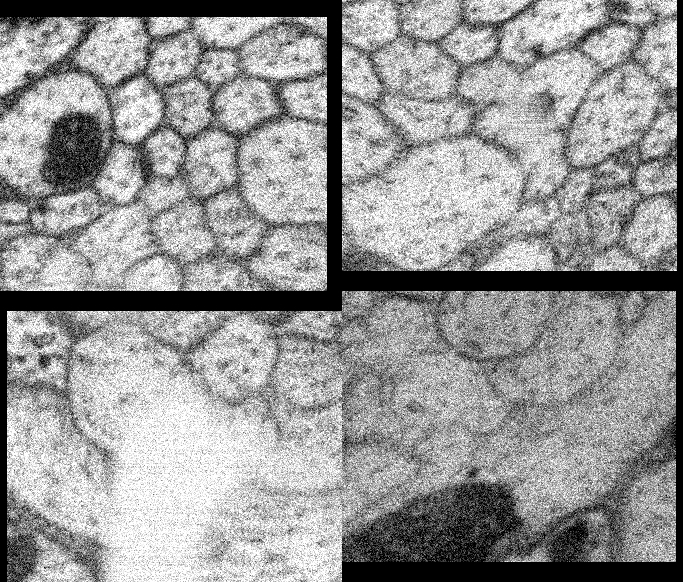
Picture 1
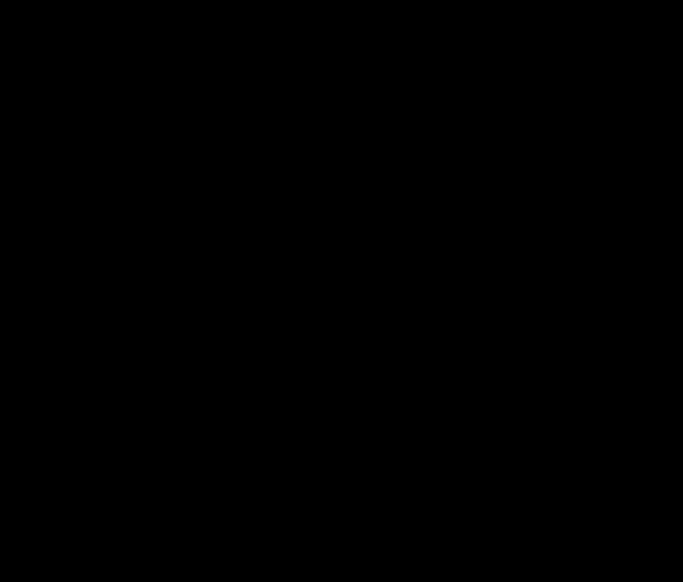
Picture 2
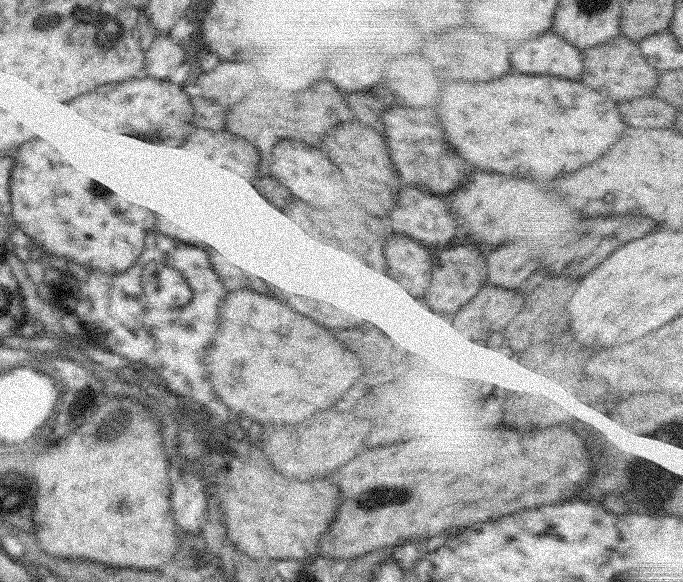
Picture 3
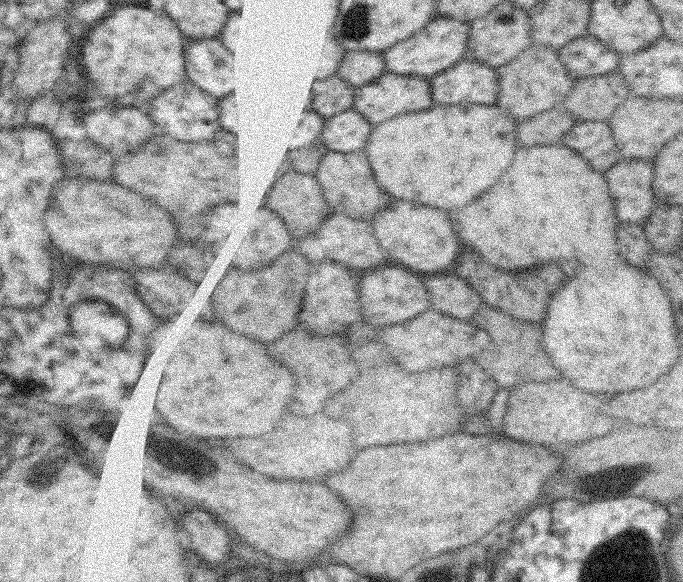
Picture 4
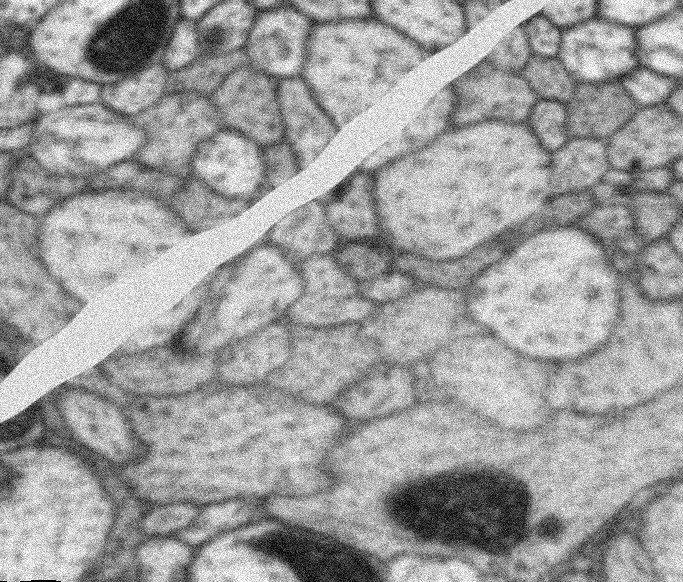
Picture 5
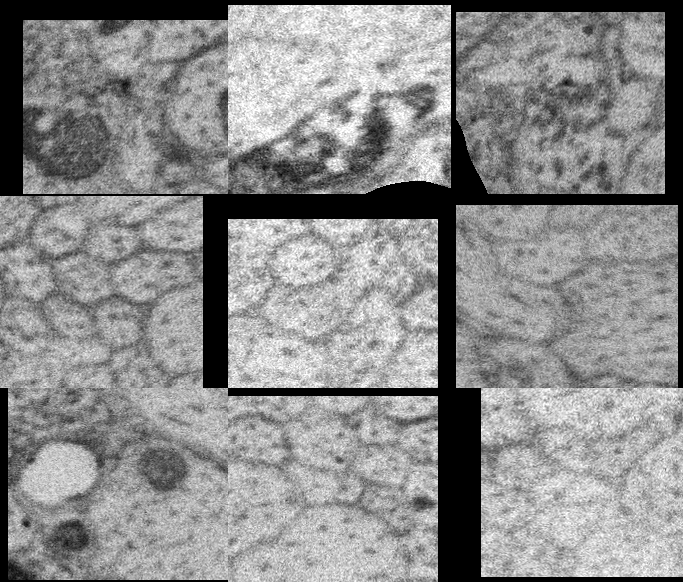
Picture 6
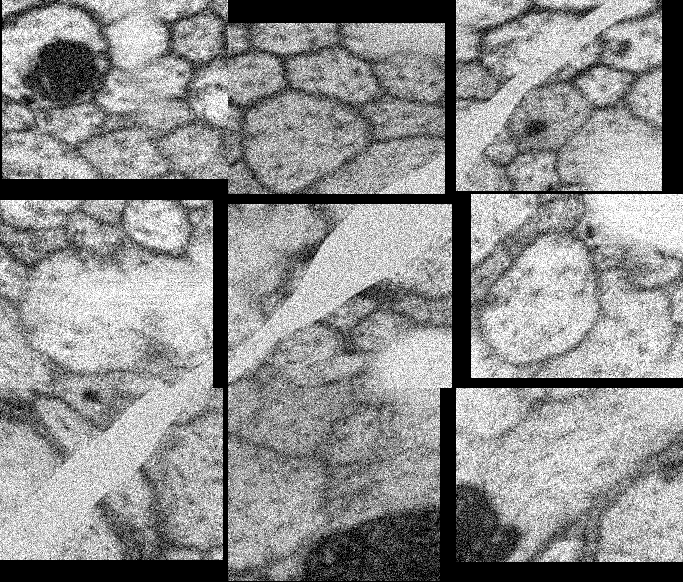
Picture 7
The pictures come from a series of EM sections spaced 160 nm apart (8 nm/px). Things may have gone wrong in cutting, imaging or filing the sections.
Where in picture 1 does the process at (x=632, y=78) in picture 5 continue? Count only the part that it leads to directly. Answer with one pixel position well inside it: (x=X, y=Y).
(x=613, y=45)

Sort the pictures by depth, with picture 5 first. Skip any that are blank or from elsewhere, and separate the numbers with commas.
5, 7, 1, 6, 4, 3

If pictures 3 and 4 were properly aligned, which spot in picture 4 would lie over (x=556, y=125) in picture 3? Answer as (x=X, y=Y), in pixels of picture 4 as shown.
(x=475, y=156)

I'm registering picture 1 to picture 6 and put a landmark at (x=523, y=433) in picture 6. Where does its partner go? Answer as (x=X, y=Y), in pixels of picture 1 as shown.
(x=362, y=253)

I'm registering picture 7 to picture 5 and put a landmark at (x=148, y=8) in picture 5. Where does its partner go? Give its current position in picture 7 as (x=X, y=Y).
(x=61, y=52)

